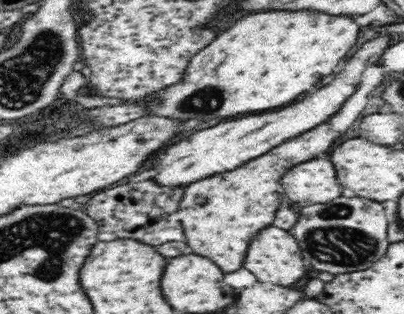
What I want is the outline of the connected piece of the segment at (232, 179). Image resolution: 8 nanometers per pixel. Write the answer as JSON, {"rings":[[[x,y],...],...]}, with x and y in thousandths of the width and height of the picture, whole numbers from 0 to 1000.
{"rings":[[[812,369],[809,382],[782,395],[782,408],[772,408],[767,420],[698,452],[693,465],[592,535],[465,589],[443,643],[443,662],[470,675],[470,701],[455,707],[455,739],[475,803],[525,822],[559,873],[599,854],[619,764],[634,752],[634,739],[673,713],[698,650],[703,605],[693,592],[693,567],[700,570],[703,554],[733,532],[733,522],[748,522],[752,510],[777,510],[787,490],[812,484],[827,446],[854,427],[851,417],[822,411],[822,373]]]}

